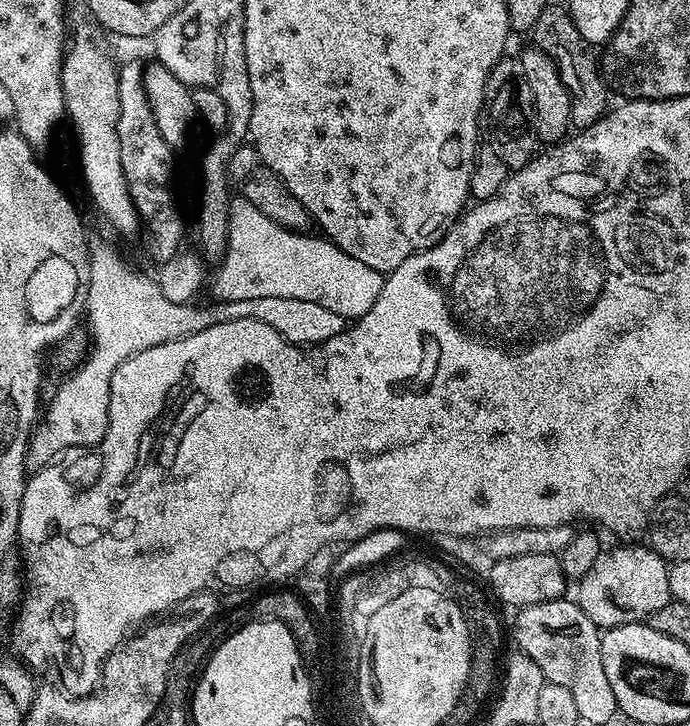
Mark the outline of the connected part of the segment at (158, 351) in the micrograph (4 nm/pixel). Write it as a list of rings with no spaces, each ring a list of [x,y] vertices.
[[[192,336],[180,337],[176,341],[164,342],[158,346],[142,350],[136,356],[126,358],[122,366],[114,370],[114,378],[110,378],[110,410],[108,411],[108,429],[99,444],[86,448],[68,448],[59,456],[47,461],[47,468],[58,469],[64,475],[72,492],[89,500],[101,496],[110,502],[116,501],[125,490],[132,488],[136,480],[140,480],[140,472],[152,463],[158,462],[162,454],[166,454],[166,446],[170,446],[172,428],[180,424],[180,420],[190,418],[189,406],[200,396],[200,388],[196,388],[196,356],[198,350]]]

